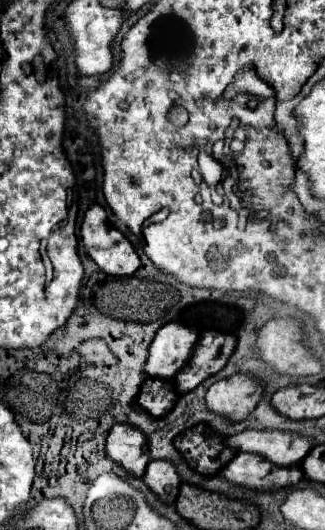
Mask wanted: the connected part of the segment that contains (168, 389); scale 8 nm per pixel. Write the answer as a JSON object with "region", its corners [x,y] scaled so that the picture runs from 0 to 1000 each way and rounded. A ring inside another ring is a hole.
{"region":[[[446,717],[422,762],[440,777],[452,777],[465,789],[502,789],[545,758],[545,740],[526,717]]]}

